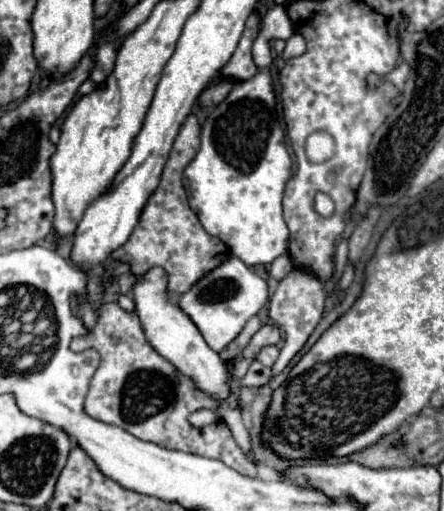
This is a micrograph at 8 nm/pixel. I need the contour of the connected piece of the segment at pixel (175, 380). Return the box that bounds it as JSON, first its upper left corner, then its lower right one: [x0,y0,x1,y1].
[73,303,255,477]

